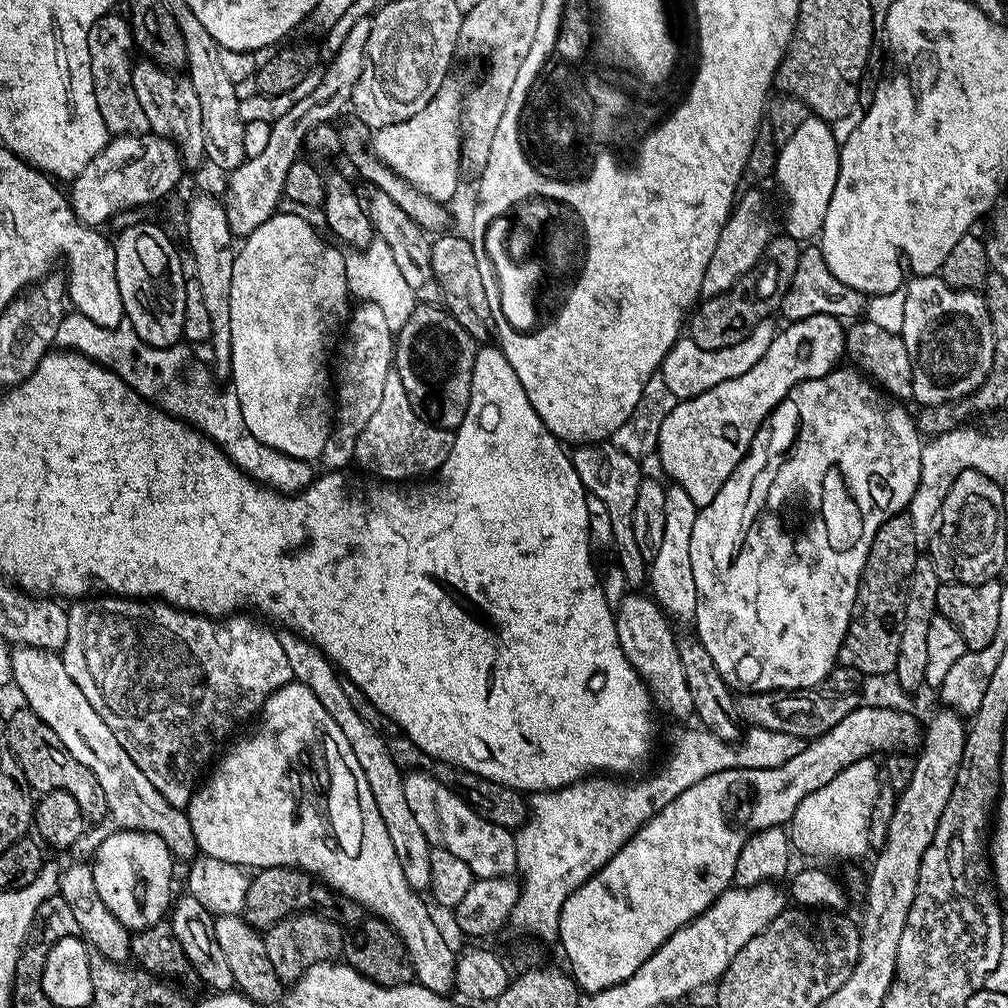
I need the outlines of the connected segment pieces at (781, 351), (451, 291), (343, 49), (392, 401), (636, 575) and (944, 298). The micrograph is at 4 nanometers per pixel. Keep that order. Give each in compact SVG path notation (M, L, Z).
M814 314L813 317L802 318L801 321L789 323L784 327L786 328L779 329L777 336L770 342L770 350L766 350L766 354L762 354L762 358L754 362L754 366L750 366L746 374L738 374L738 378L730 378L730 382L718 382L717 387L689 400L679 401L662 423L655 455L660 456L660 464L664 467L665 474L669 476L669 481L682 486L682 490L690 494L697 509L705 508L707 504L714 502L714 494L718 494L724 483L737 475L736 467L743 462L756 430L759 426L761 429L777 405L784 401L788 391L795 384L822 378L837 367L839 360L836 359L845 355L846 328L833 316Z
M467 235L439 236L432 242L432 269L444 295L443 307L454 319L462 322L464 329L476 339L477 345L491 345L496 340L496 323L494 314L490 314L490 301L486 298L486 285L478 271L478 258L474 258L472 241Z
M372 16L358 18L358 22L354 22L354 27L350 29L350 34L346 34L346 42L342 42L339 50L329 59L332 61L329 62L328 69L323 69L318 86L314 86L314 90L310 90L306 98L294 102L290 110L282 114L282 118L273 122L268 145L262 149L262 154L247 157L233 172L227 173L226 207L233 237L250 235L255 228L262 226L262 222L276 215L284 196L286 170L290 170L290 166L301 155L306 134L319 124L335 121L335 116L344 107L347 109L351 105L352 91L356 89L356 83L364 69L364 47L370 38L371 29Z
M395 370L386 374L386 383L382 390L382 403L378 410L370 417L370 422L366 422L366 430L358 434L358 446L356 447L355 463L361 464L364 468L369 468L373 477L385 482L412 482L417 478L428 478L439 472L442 462L452 449L453 433L446 428L440 428L436 424L431 424L428 420L423 420L414 410L410 402L410 394L406 394L406 386L402 386L402 378Z
M611 442L581 444L571 449L570 455L574 470L578 470L582 478L584 489L595 499L597 496L606 507L612 508L612 540L616 543L615 563L622 570L625 585L632 590L643 589L640 587L645 587L648 568L642 554L638 554L638 542L634 542L634 526L632 525L634 501L638 499L638 486L642 479L641 461L616 449Z
M939 275L912 276L904 292L902 330L898 333L904 340L912 363L912 400L920 406L947 404L972 395L992 373L994 363L994 330L983 295L976 290L951 288Z

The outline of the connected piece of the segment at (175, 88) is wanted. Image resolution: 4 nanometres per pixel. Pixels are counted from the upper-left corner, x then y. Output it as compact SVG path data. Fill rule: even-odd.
M144 58L132 65L132 85L134 94L138 94L138 102L142 105L142 114L146 114L149 129L157 136L164 136L175 144L180 151L183 167L196 168L205 163L204 131L202 130L202 106L198 106L198 94L194 94L194 86L187 75L173 74L167 67L161 66L151 58Z

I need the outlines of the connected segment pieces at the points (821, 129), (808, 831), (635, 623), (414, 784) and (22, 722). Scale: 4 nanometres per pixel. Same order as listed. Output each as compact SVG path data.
M811 114L790 137L790 142L779 145L774 180L784 191L783 231L790 238L812 242L819 237L826 222L826 206L830 206L830 197L834 194L834 182L838 182L840 149L832 133L832 124Z
M872 758L854 762L852 767L842 770L830 783L822 786L819 792L810 794L801 802L790 828L795 847L797 844L804 848L808 856L837 856L840 860L852 860L869 851L868 816L874 810L878 785L882 780L876 762Z
M625 594L621 596L614 608L618 642L622 646L622 654L626 654L630 666L648 687L648 691L652 694L655 707L659 711L661 708L662 711L669 712L672 716L691 717L693 715L692 699L690 698L690 690L686 686L686 674L682 671L682 658L678 654L678 646L676 645L678 638L676 634L672 634L671 626L673 627L673 625L670 623L669 617L666 615L664 609L656 603L651 595L640 595L644 594Z
M409 771L404 778L406 802L422 826L429 844L450 850L466 866L470 866L473 877L489 880L499 876L511 877L516 872L516 838L509 829L482 818L460 796L440 780L426 772Z
M20 706L20 709L6 720L8 726L8 748L14 754L18 766L23 770L28 787L33 793L43 794L54 790L66 790L78 802L85 821L100 822L108 816L106 794L102 794L102 786L98 786L98 778L78 762L70 753L58 744L58 734L43 726L34 725L31 708Z

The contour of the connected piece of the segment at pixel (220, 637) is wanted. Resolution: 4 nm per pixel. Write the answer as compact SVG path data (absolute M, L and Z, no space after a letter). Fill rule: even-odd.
M96 594L91 598L77 599L73 604L76 605L68 608L68 629L62 649L66 674L70 674L78 690L86 694L86 702L90 702L94 710L98 710L98 718L102 718L102 722L110 726L110 731L114 733L114 738L118 738L122 750L126 750L126 754L134 758L134 766L138 766L138 770L142 770L142 774L150 778L154 790L158 790L158 794L162 794L162 798L166 798L170 806L187 809L188 801L192 799L192 793L196 791L198 781L201 779L200 771L204 767L205 769L209 767L208 759L212 755L213 757L217 755L216 747L235 730L236 724L250 719L251 716L255 717L270 698L270 694L274 694L282 686L293 683L290 662L286 659L286 650L282 650L279 635L275 631L272 633L270 629L259 624L259 622L262 623L259 619L248 614L213 618L199 612L185 612L183 608L174 608L170 604L157 602L152 598L125 598L111 594Z

